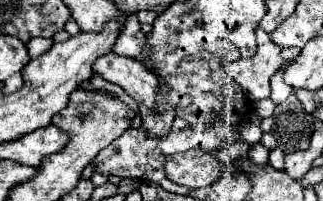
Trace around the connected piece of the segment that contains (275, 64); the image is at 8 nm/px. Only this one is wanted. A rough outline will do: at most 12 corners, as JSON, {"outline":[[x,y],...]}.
{"outline":[[256,29],[258,51],[224,65],[250,101],[270,97],[270,77],[300,51],[270,43]]}

